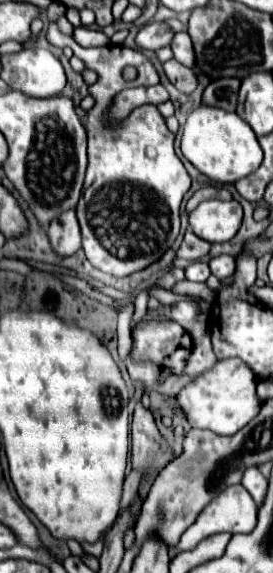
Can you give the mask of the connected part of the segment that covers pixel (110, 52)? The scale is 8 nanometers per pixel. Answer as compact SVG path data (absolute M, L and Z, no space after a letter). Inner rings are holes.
M57 23L47 25L45 37L53 47L71 47L73 53L99 75L99 81L89 87L95 107L87 111L89 165L83 195L77 203L77 219L83 233L83 251L91 265L115 277L129 277L159 261L177 239L179 205L191 187L191 177L175 155L175 135L165 127L165 119L155 105L135 107L125 119L107 125L105 109L123 89L156 85L160 77L141 51L113 43L103 47L81 47L73 37L65 35ZM129 65L139 73L133 83L121 77L123 67Z

